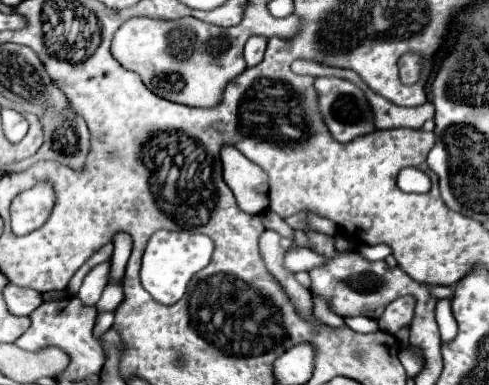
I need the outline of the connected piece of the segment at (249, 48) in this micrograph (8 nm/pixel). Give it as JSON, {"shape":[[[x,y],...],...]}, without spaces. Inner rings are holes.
{"shape":[[[252,35],[252,39],[246,41],[246,47],[244,47],[244,59],[246,59],[246,65],[248,67],[254,67],[262,61],[264,57],[264,51],[266,51],[266,37],[260,37],[260,35]]]}

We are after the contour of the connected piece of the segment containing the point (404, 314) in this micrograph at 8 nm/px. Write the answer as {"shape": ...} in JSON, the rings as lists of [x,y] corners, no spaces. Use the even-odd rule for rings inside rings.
{"shape":[[[400,297],[384,309],[382,317],[378,319],[378,325],[382,331],[394,335],[400,327],[410,325],[412,317],[414,317],[414,297]]]}

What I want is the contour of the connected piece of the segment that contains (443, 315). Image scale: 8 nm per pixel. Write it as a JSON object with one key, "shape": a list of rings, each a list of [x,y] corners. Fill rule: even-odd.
{"shape":[[[440,299],[436,303],[436,321],[440,325],[440,335],[444,341],[452,341],[456,337],[456,321],[450,311],[450,299]]]}

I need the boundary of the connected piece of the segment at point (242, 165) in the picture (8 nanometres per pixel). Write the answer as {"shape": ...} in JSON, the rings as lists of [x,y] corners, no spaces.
{"shape":[[[226,145],[220,149],[222,177],[232,189],[238,207],[244,213],[258,215],[268,207],[268,177],[236,147]]]}

